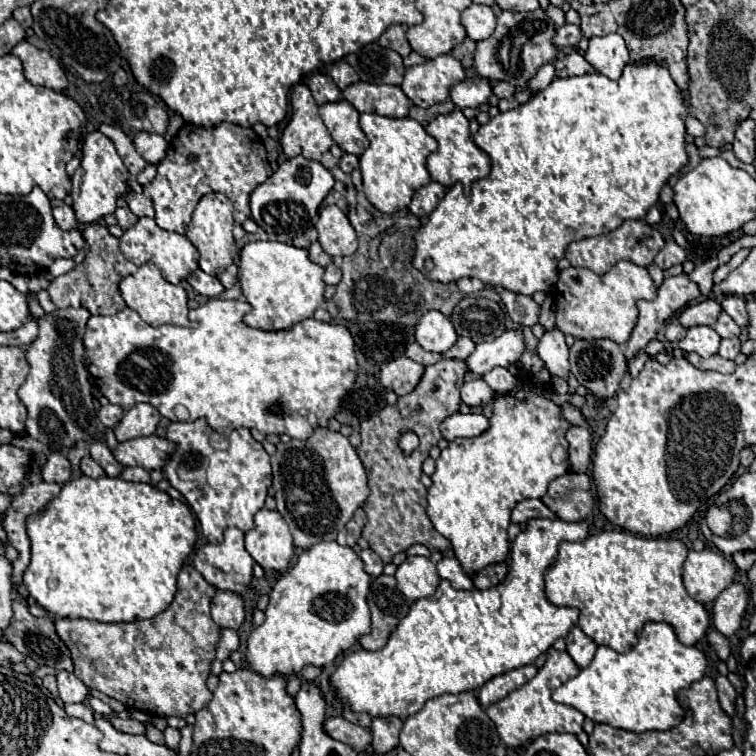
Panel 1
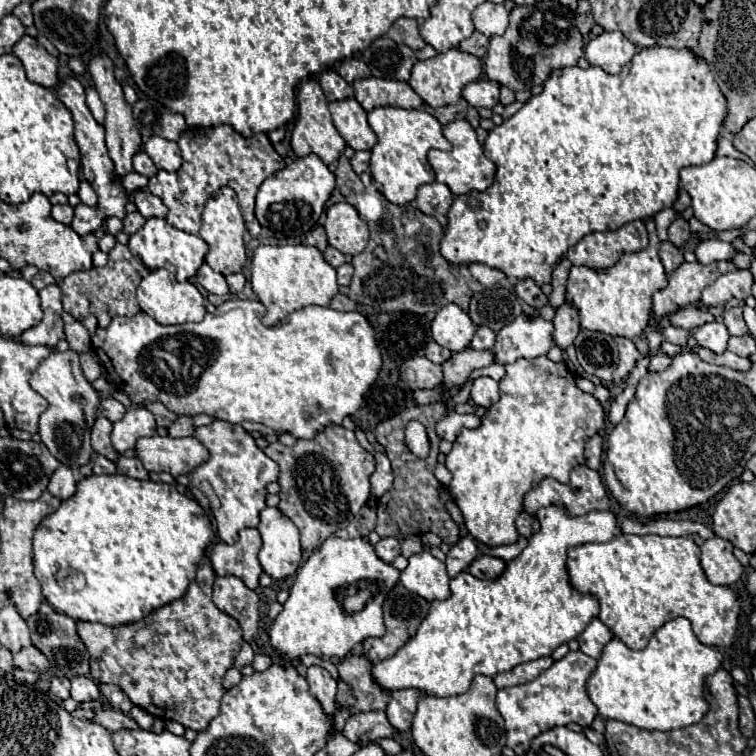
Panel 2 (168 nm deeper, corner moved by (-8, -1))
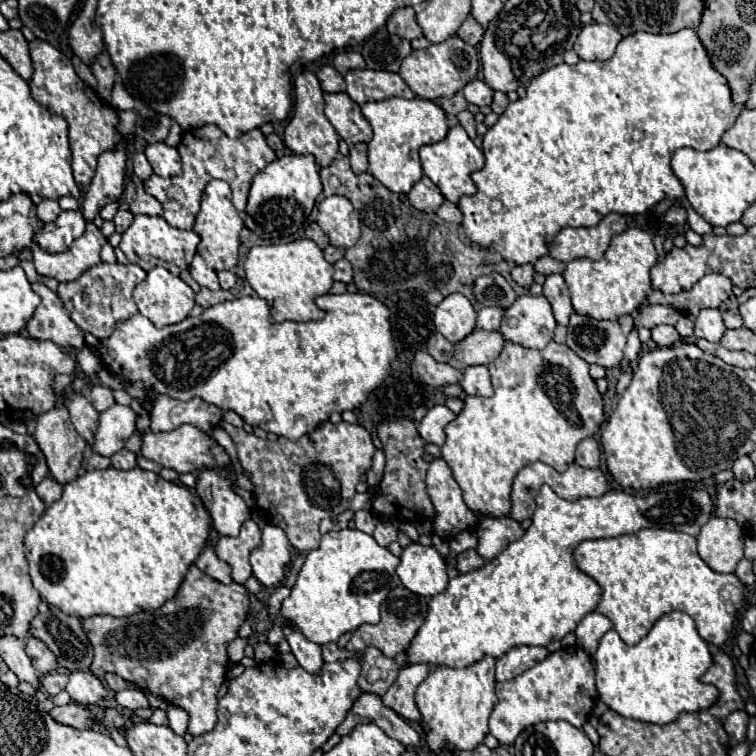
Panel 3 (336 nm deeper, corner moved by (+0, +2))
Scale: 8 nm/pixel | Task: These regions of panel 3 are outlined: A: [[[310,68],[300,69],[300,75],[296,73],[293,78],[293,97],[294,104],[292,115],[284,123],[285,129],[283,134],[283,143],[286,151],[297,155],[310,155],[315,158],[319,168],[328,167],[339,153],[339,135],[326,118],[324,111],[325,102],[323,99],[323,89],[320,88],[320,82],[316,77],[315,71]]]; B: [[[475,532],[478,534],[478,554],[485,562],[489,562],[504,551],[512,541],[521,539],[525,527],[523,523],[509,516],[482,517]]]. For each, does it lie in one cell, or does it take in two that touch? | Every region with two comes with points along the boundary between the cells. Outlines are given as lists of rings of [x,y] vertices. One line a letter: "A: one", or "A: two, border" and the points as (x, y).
A: one
B: one

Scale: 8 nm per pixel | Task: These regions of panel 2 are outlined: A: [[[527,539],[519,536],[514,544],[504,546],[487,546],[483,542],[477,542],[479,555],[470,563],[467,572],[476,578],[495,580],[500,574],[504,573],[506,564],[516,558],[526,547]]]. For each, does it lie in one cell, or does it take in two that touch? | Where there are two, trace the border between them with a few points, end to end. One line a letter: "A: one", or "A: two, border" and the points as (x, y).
A: two, border (480, 552), (500, 557), (507, 562)

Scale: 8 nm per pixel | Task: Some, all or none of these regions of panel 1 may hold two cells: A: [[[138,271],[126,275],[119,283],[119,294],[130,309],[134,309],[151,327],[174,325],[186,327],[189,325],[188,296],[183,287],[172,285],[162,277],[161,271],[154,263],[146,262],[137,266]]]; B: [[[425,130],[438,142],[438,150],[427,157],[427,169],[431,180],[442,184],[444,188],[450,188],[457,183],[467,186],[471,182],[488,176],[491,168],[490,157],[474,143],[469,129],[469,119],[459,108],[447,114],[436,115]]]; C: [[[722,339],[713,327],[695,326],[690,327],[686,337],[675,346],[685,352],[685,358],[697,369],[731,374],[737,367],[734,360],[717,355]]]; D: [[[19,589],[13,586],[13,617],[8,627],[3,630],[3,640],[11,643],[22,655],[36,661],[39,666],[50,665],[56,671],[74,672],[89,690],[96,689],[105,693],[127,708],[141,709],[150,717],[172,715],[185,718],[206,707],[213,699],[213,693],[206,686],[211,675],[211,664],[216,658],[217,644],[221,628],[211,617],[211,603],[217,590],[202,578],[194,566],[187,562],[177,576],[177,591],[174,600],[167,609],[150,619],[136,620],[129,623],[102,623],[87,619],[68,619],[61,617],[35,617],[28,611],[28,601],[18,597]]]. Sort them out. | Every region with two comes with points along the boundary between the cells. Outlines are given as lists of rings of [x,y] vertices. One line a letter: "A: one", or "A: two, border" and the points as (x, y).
A: one
B: one
C: two, border (685, 353), (693, 351), (704, 357), (716, 354)
D: two, border (54, 618), (52, 622), (55, 632), (69, 651), (73, 671)

